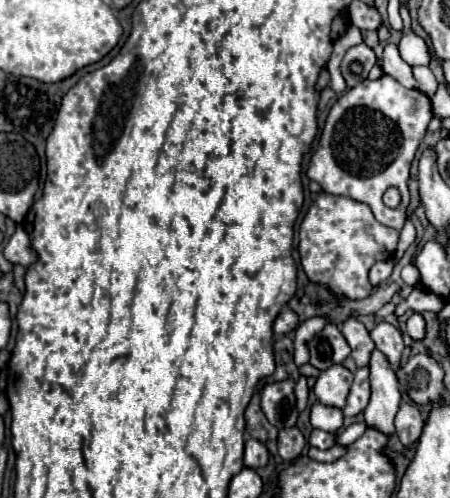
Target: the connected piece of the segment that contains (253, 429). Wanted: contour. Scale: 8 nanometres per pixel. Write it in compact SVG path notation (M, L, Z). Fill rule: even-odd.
M254 394L248 408L246 408L246 432L250 438L260 442L268 442L276 438L276 428L268 424L262 408L260 408L260 394Z

